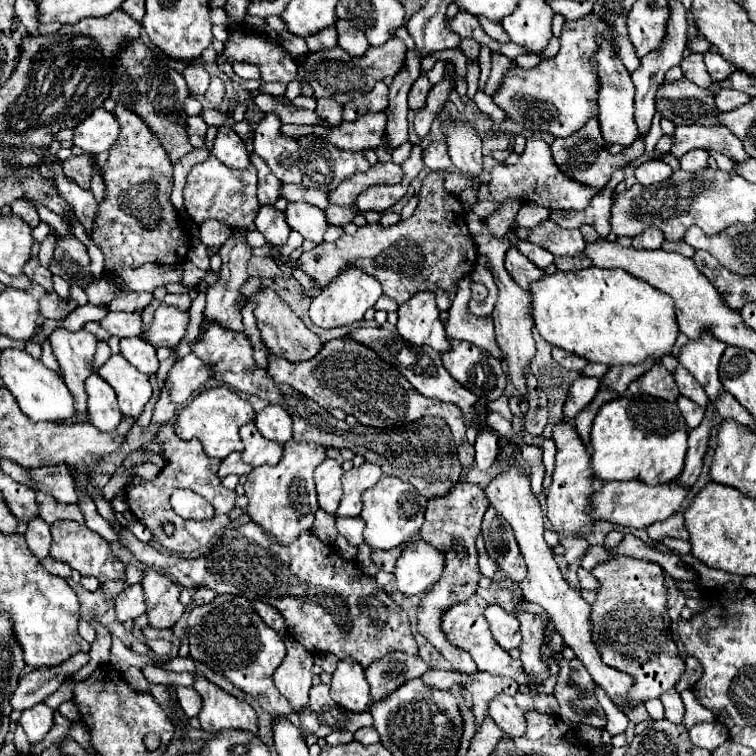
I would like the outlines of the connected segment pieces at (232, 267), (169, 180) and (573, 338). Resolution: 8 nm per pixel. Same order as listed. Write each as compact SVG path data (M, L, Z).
M241 228L235 230L233 236L221 246L219 256L223 260L223 266L219 272L219 280L207 290L207 306L205 306L203 314L211 320L217 320L227 330L239 332L239 330L243 330L243 322L241 322L241 310L237 306L237 300L241 298L241 294L239 294L241 284L245 284L245 280L249 278L247 276L247 262L251 258L251 246L245 242L245 232Z
M123 106L113 108L113 116L119 122L119 138L109 150L109 160L103 166L105 180L105 200L97 202L97 216L91 230L91 240L105 254L105 272L115 272L115 268L139 268L147 262L153 264L179 264L187 260L189 236L187 226L181 222L175 206L171 204L171 186L173 186L173 164L163 152L157 136L147 128L147 124L133 112Z
M589 266L575 272L557 270L555 274L545 274L535 286L531 286L531 314L537 332L551 346L577 354L589 362L601 362L607 366L639 364L645 358L655 358L659 362L665 354L671 352L671 346L679 334L673 300L651 284L617 268Z

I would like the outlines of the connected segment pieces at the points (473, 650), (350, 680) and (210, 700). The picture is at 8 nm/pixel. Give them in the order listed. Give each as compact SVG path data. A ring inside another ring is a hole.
M473 594L473 596L471 596L467 602L463 602L463 604L451 606L451 608L443 614L443 624L441 624L443 632L447 634L447 638L451 640L451 644L461 646L465 652L469 652L469 654L473 656L473 660L475 660L475 664L477 664L479 670L489 672L489 674L493 674L493 676L509 676L509 678L515 678L519 684L529 684L531 678L523 672L521 660L513 660L513 658L509 656L509 652L505 652L505 650L493 640L493 636L491 636L491 632L489 632L489 624L487 624L487 620L485 620L485 616L483 616L485 608L487 608L487 602L485 602L479 594Z
M351 658L339 662L331 680L331 698L351 710L363 712L369 702L369 684L365 680L365 668Z
M197 674L195 690L203 696L203 708L197 718L201 720L201 728L205 732L221 732L235 728L257 734L257 714L245 700L227 694L201 674Z

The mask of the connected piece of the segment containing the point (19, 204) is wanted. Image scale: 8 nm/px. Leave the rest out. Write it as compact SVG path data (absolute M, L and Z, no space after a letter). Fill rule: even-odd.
M19 198L19 200L15 200L15 202L7 204L7 206L3 206L3 208L1 208L1 214L17 214L17 216L21 216L31 228L35 228L35 226L41 222L35 204L29 202L29 200L23 200L23 198Z

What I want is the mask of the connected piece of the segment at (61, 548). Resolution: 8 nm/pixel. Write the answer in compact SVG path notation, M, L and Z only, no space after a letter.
M57 520L51 524L51 556L69 564L71 570L77 570L81 576L95 576L101 582L111 578L125 578L125 564L113 554L109 542L103 540L99 534L91 532L85 524L77 524L71 520Z

